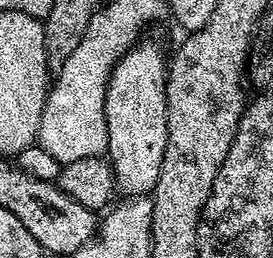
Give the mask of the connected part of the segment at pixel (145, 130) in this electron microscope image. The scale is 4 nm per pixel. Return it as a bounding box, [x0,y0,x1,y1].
[104,40,168,196]

